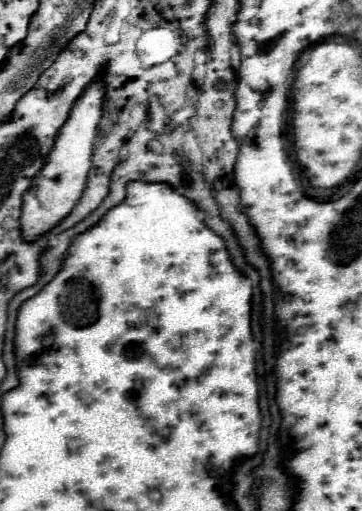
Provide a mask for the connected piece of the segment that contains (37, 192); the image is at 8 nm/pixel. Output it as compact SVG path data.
M102 80L90 82L84 88L84 92L78 96L66 122L58 130L58 136L46 158L44 168L38 172L30 190L24 196L22 220L20 220L24 240L36 240L40 234L54 228L64 216L70 214L74 204L80 200L92 164L92 150L94 150L94 140L98 136L98 122L102 118L104 96L106 96L104 82Z

